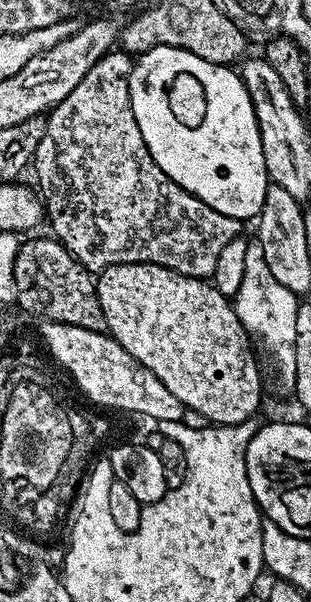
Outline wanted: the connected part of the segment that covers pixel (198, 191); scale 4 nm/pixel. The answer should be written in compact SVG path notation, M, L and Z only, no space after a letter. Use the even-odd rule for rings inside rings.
M157 46L134 61L129 94L133 118L137 118L137 126L141 126L141 138L145 138L145 146L153 162L157 162L157 166L161 166L173 182L180 184L190 196L201 198L201 202L213 206L213 210L229 218L246 222L258 217L265 202L269 177L257 114L253 110L249 90L245 90L243 80L234 67L205 62L205 58L189 54L189 50Z

